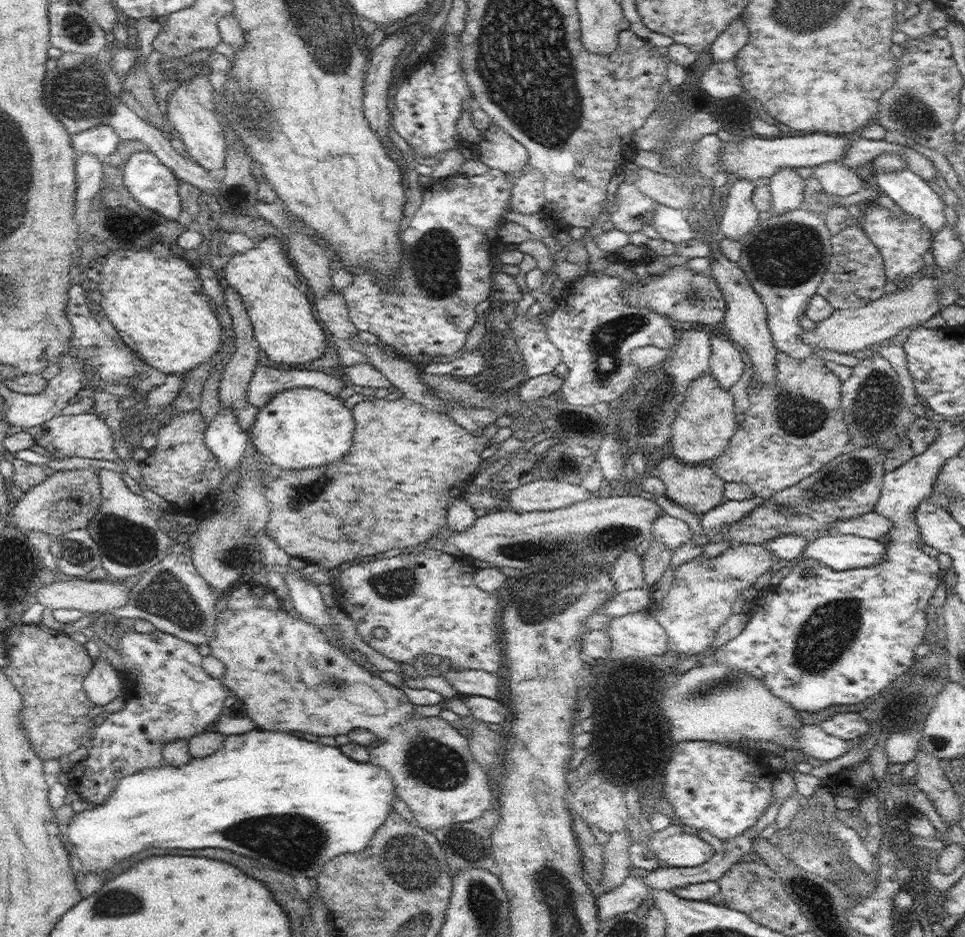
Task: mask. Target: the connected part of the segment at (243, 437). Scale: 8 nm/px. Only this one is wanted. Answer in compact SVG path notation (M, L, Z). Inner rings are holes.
M220 408L214 420L207 425L204 436L206 446L226 473L238 469L250 449L248 434L238 426L236 414L230 408Z

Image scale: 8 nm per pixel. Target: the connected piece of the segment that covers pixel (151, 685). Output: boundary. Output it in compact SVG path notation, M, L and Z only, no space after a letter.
M154 629L152 632L148 634L142 634L136 631L128 631L121 634L122 638L119 640L121 650L118 654L122 657L122 661L126 663L126 672L128 672L128 678L126 678L125 686L127 687L127 691L130 693L136 694L136 698L132 700L132 702L127 702L124 706L125 709L122 709L118 712L108 714L107 718L100 725L96 725L93 727L94 732L92 733L91 744L93 747L88 748L88 757L80 761L79 763L75 763L72 766L71 772L69 776L70 779L70 787L74 788L81 797L86 799L86 802L91 806L102 805L106 803L106 800L109 800L110 795L112 794L112 790L116 788L116 784L120 782L121 778L125 776L136 774L136 772L140 772L140 770L146 770L148 768L158 768L163 762L163 748L168 744L168 742L172 742L172 740L176 740L176 738L184 738L190 739L194 734L200 734L200 732L206 732L208 728L216 723L218 716L224 710L224 699L229 696L228 691L226 691L226 687L220 683L220 681L214 676L211 676L202 668L202 658L203 656L199 653L198 648L195 644L191 642L186 642L177 636L172 634L168 634L162 632L161 630Z

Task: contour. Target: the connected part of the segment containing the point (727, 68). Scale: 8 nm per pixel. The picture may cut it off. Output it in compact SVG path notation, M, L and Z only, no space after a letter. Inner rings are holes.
M733 60L713 62L702 76L702 89L714 98L730 98L742 96L741 73Z

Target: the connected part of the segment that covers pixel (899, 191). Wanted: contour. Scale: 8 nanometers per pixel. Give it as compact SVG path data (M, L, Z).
M910 168L899 172L875 173L874 177L880 193L894 200L906 213L924 221L924 225L930 229L930 238L934 239L947 222L944 199Z

